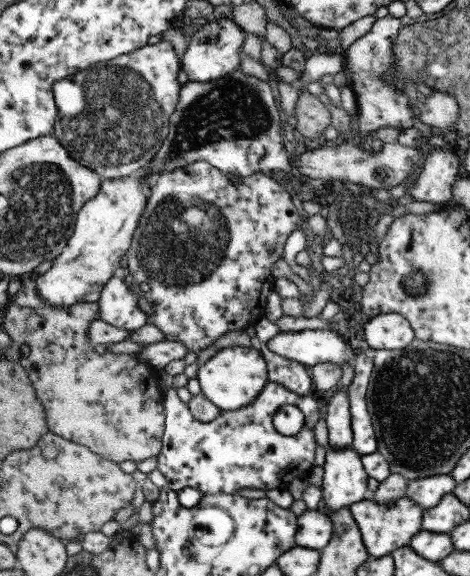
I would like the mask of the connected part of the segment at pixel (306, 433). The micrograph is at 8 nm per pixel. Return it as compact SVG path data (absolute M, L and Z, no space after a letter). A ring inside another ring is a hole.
M269 381L250 405L228 412L222 410L208 423L191 415L175 388L165 393L164 410L165 430L157 468L174 491L185 487L198 489L203 494L236 494L242 488L267 491L294 479L310 477L310 468L315 465L315 425L322 418L320 407L311 396L298 395L278 383ZM284 405L294 405L304 414L304 425L297 435L281 435L274 427L274 415Z

